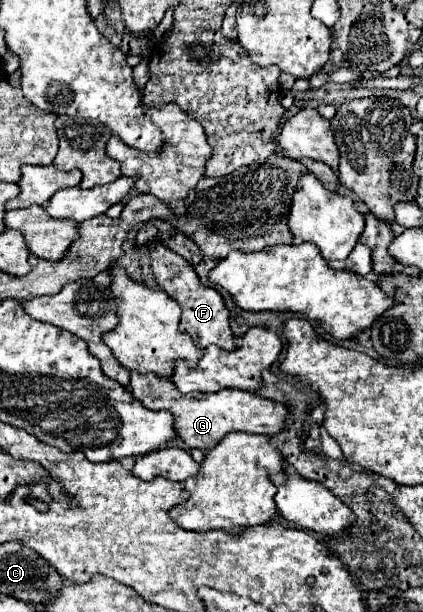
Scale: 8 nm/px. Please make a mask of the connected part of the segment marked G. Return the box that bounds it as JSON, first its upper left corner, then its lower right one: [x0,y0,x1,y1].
[130,372,290,450]

